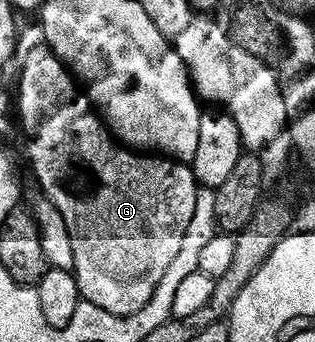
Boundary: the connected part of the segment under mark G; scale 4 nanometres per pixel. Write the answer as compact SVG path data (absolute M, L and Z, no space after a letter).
M37 47L27 50L23 56L24 66L20 69L20 125L24 128L25 139L28 140L28 161L32 164L32 173L36 176L41 191L48 196L49 203L56 208L55 216L68 233L74 255L71 272L76 278L80 296L87 304L98 307L115 317L134 315L138 311L142 311L146 307L146 303L150 303L150 299L154 297L154 291L158 289L158 283L162 283L166 271L170 271L170 263L174 263L174 259L178 259L178 251L182 251L182 239L186 239L186 227L190 227L190 219L194 217L196 210L198 196L196 176L192 174L192 170L187 164L177 163L171 159L161 159L156 155L137 155L117 144L106 132L101 118L93 112L89 102L87 100L80 101L79 95L76 94L77 82L68 72L67 67L52 54L51 49Z

